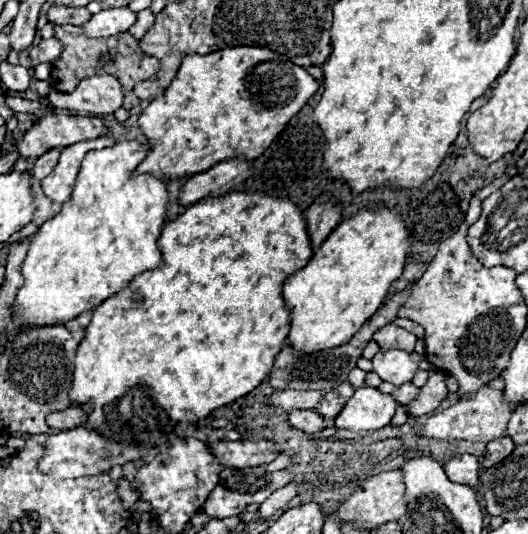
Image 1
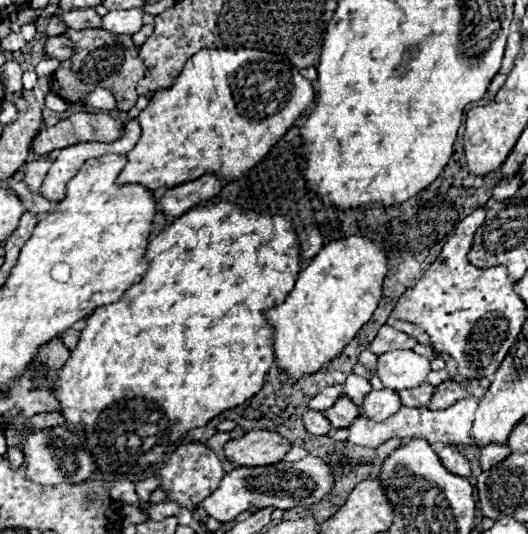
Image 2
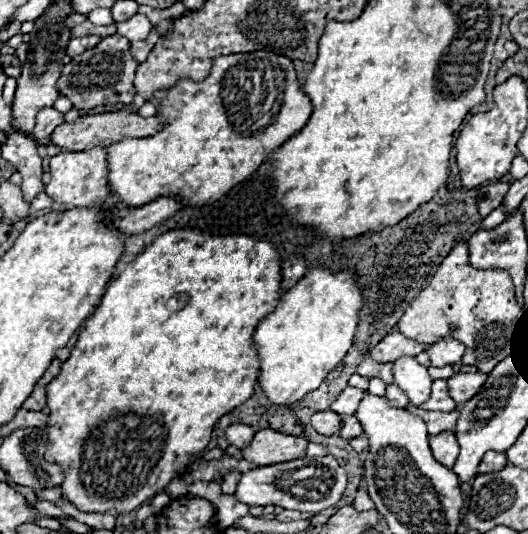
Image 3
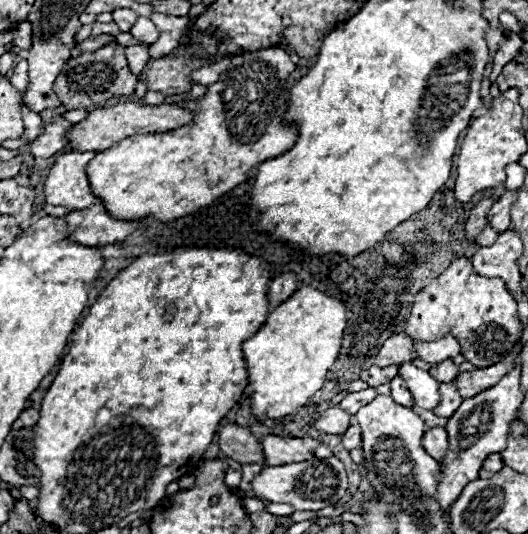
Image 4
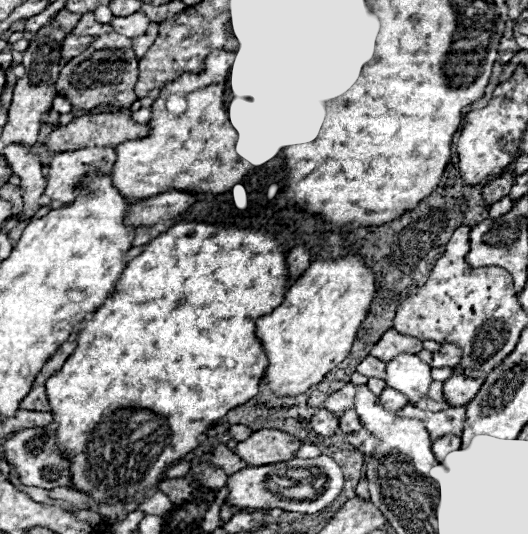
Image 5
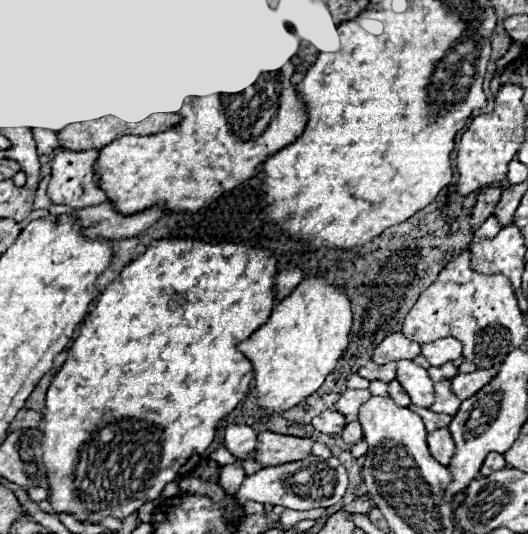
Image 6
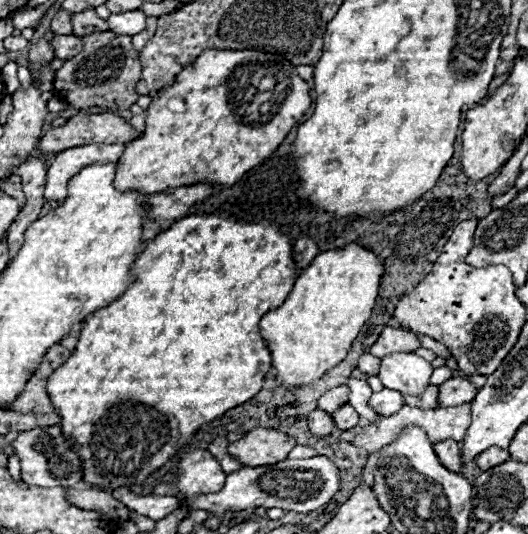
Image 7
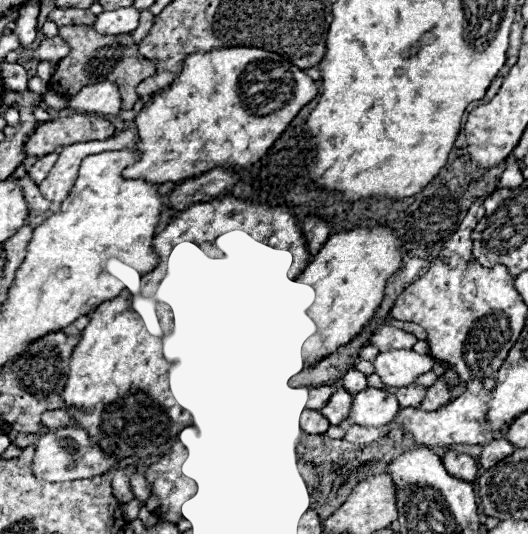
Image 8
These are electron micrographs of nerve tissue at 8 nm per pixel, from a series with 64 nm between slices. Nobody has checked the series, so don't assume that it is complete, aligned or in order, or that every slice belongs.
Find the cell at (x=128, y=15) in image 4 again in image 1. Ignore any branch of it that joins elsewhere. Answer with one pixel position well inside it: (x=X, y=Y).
(x=112, y=0)

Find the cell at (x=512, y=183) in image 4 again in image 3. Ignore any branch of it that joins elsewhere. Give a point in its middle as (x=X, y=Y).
(x=519, y=168)

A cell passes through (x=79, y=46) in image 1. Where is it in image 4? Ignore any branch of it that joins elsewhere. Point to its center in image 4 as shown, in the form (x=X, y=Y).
(x=95, y=77)

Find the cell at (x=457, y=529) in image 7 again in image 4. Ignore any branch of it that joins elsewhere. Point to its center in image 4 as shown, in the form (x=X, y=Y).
(x=399, y=469)

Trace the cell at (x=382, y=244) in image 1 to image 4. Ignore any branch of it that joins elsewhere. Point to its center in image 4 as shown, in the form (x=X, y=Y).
(x=287, y=361)

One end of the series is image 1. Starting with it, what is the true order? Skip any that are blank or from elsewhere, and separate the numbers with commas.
1, 8, 2, 7, 5, 3, 6, 4

